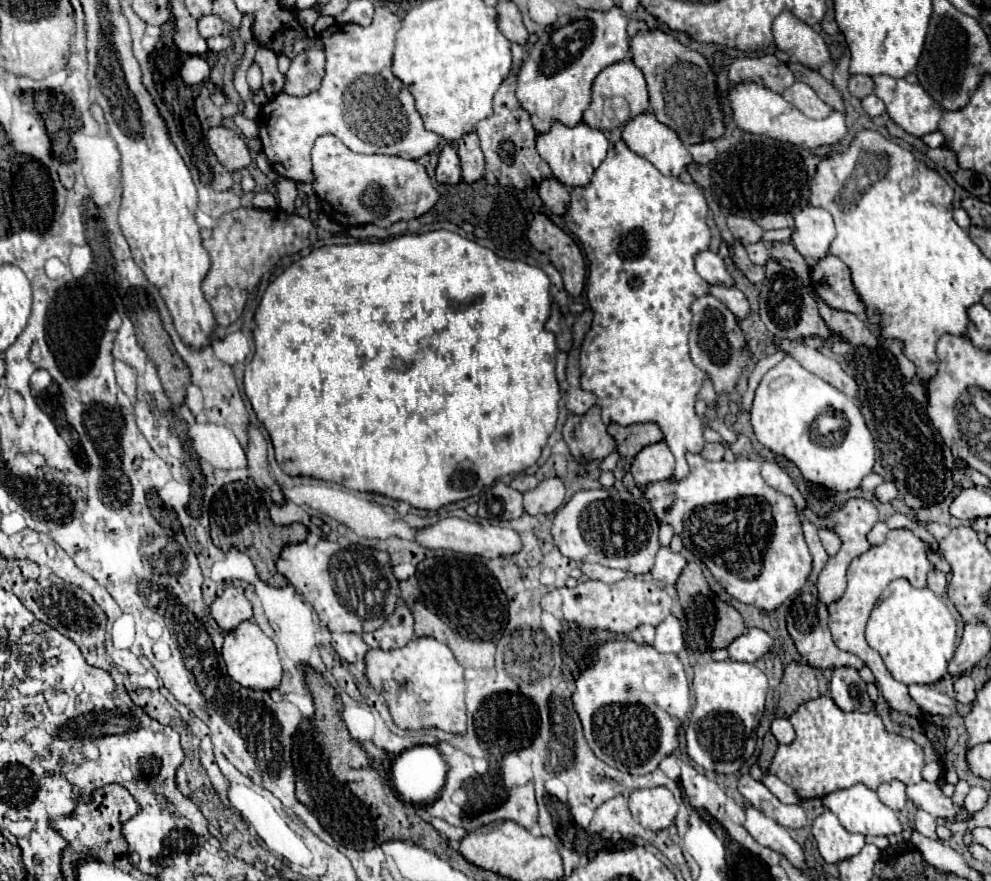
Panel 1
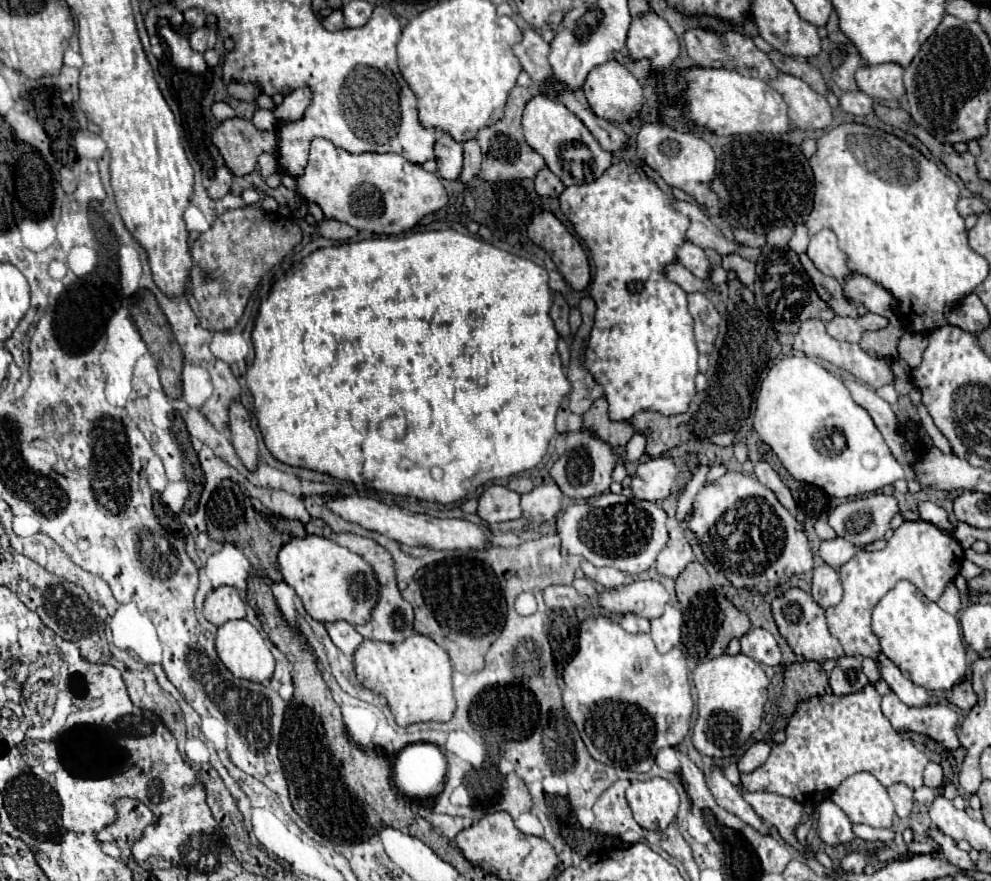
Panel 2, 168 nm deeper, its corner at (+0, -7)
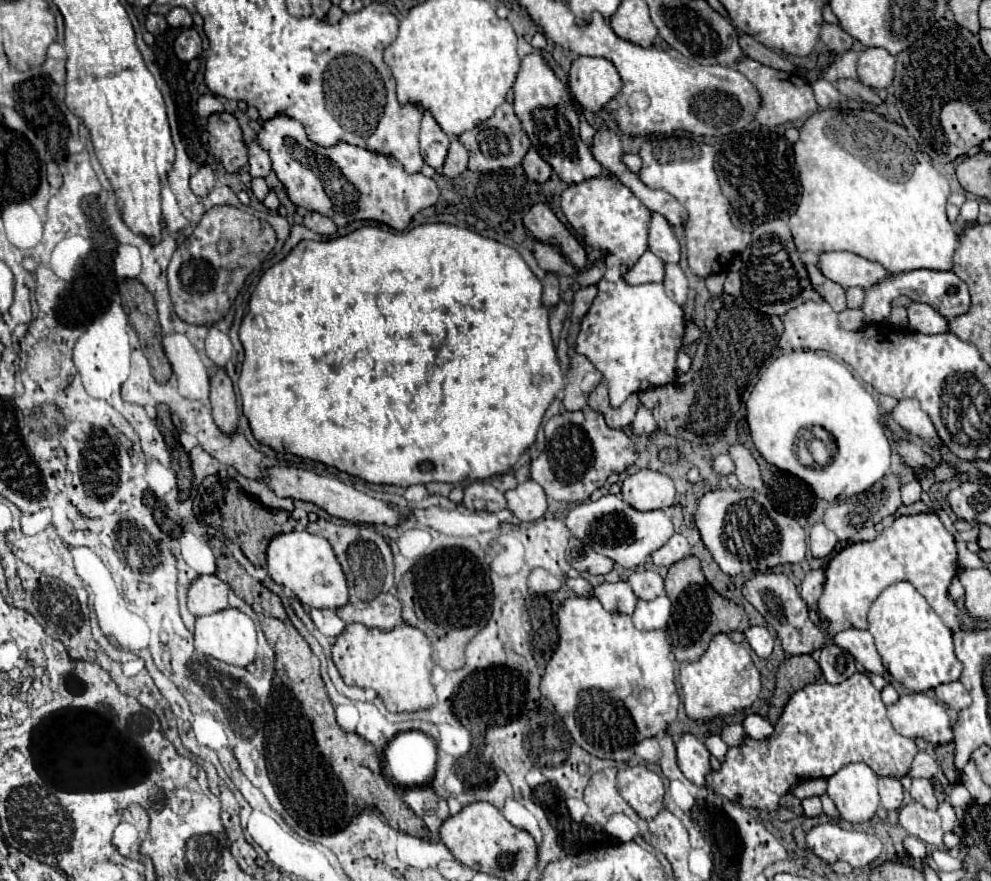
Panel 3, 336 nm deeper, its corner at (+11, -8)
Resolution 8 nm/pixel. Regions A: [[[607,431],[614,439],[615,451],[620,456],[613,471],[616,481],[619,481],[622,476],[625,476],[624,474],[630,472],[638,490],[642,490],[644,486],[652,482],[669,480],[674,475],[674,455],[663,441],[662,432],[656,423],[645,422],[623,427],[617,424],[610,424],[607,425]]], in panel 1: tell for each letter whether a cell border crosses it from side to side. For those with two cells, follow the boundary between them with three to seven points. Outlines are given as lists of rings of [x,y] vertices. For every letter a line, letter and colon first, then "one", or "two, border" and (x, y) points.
A: two, border (662, 441), (648, 443), (633, 458), (629, 471)

